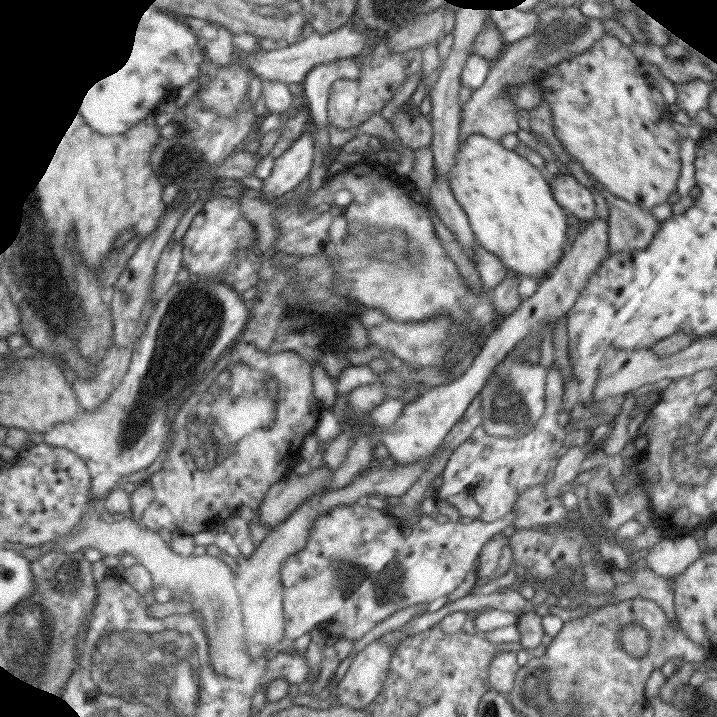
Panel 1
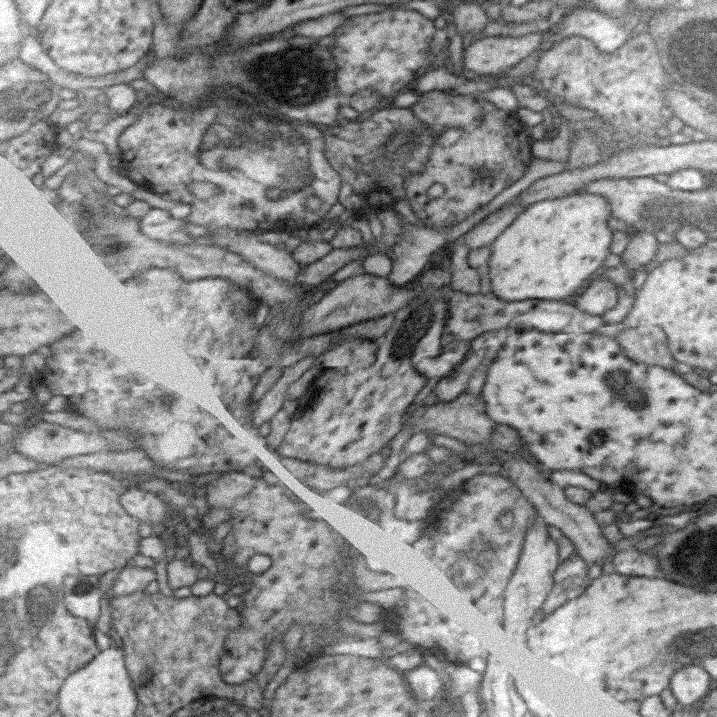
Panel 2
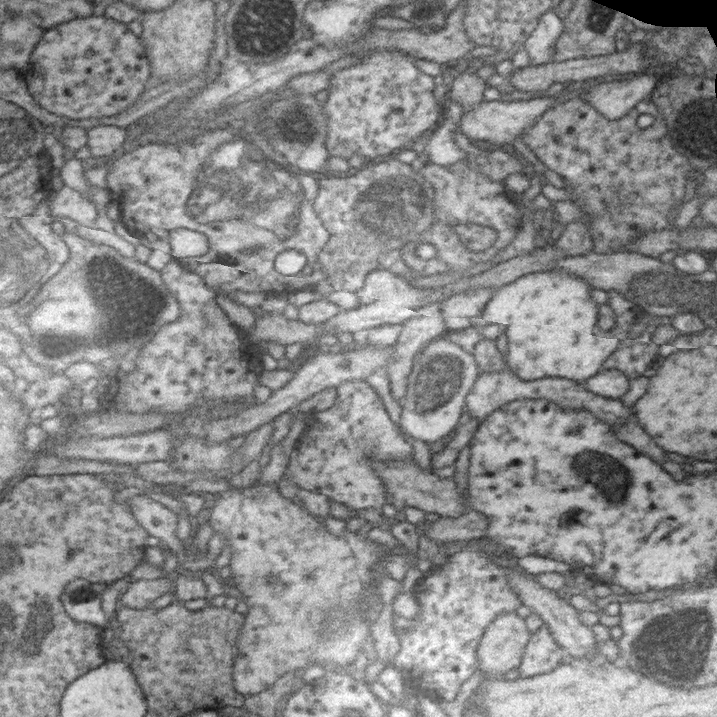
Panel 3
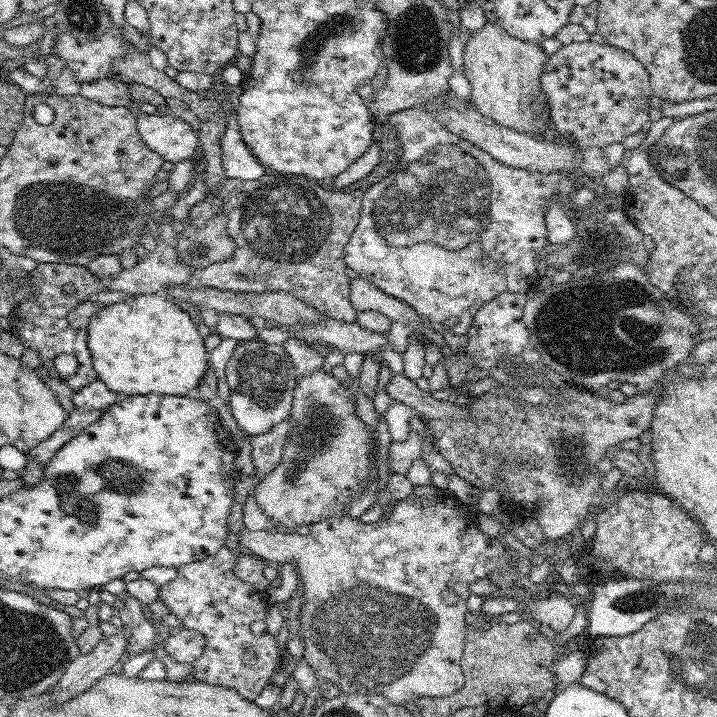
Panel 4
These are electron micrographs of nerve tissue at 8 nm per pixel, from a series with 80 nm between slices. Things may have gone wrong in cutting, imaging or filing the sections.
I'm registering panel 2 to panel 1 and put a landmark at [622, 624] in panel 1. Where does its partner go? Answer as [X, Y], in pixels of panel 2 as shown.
[247, 641]

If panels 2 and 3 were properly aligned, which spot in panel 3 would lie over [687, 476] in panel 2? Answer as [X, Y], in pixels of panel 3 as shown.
[656, 561]

